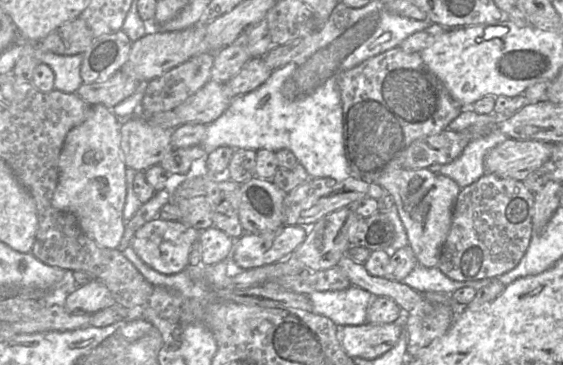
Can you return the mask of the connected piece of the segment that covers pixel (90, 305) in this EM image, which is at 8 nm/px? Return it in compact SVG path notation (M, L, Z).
M98 279L82 285L68 294L64 307L72 313L93 314L116 303L107 286Z

